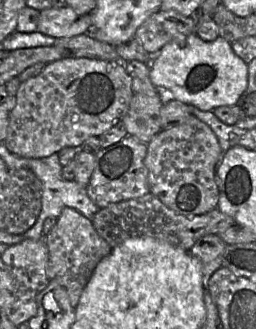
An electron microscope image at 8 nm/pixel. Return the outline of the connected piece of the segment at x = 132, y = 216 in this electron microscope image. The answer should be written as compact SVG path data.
M149 192L141 197L115 202L100 209L93 218L93 225L97 233L112 248L129 238L153 237L190 252L201 237L209 234L219 235L236 224L232 217L218 208L202 215L186 217L168 208L159 198Z

